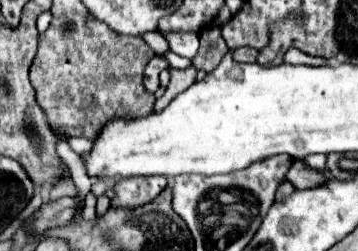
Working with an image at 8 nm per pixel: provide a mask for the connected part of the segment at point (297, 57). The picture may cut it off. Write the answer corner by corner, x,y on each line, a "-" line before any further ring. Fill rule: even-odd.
292,47
292,49
288,49
288,51
284,53
284,63
290,63
290,65
296,65
296,63
300,63
300,65
324,65
326,59
306,55
306,53
302,53
300,49

